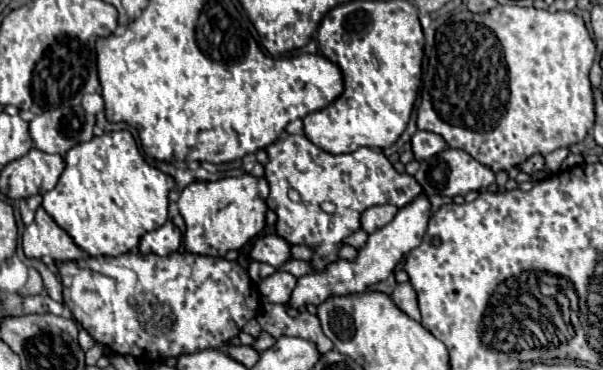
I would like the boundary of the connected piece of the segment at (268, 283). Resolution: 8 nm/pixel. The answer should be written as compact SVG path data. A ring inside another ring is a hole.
M277 270L275 274L263 278L263 280L257 284L257 290L259 290L259 294L261 294L261 300L273 302L273 304L286 304L296 283L296 280L289 279L289 276L293 276L293 274Z

